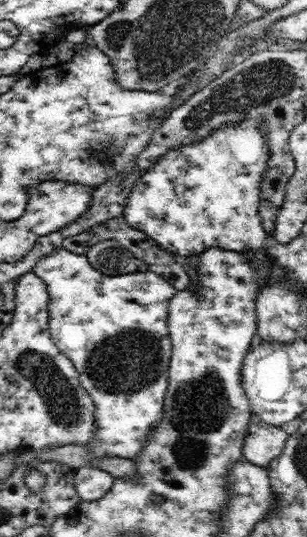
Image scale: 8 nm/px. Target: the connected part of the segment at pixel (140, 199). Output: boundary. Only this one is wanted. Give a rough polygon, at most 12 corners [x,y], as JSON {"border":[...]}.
{"border":[[261,119],[168,150],[122,217],[177,258],[269,240]]}

